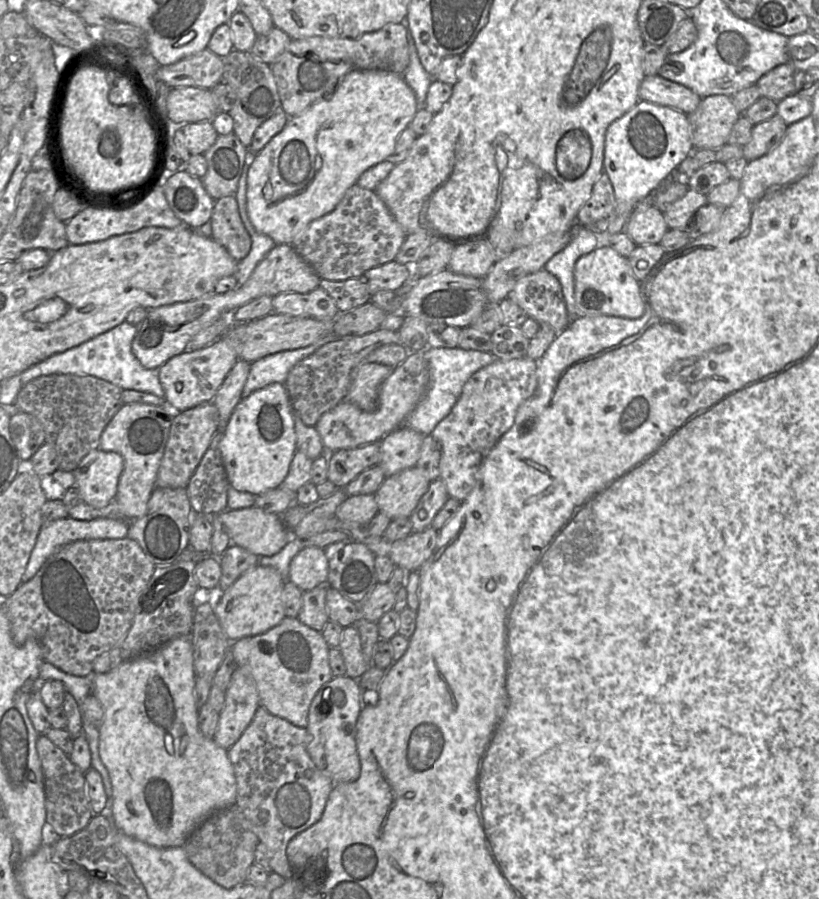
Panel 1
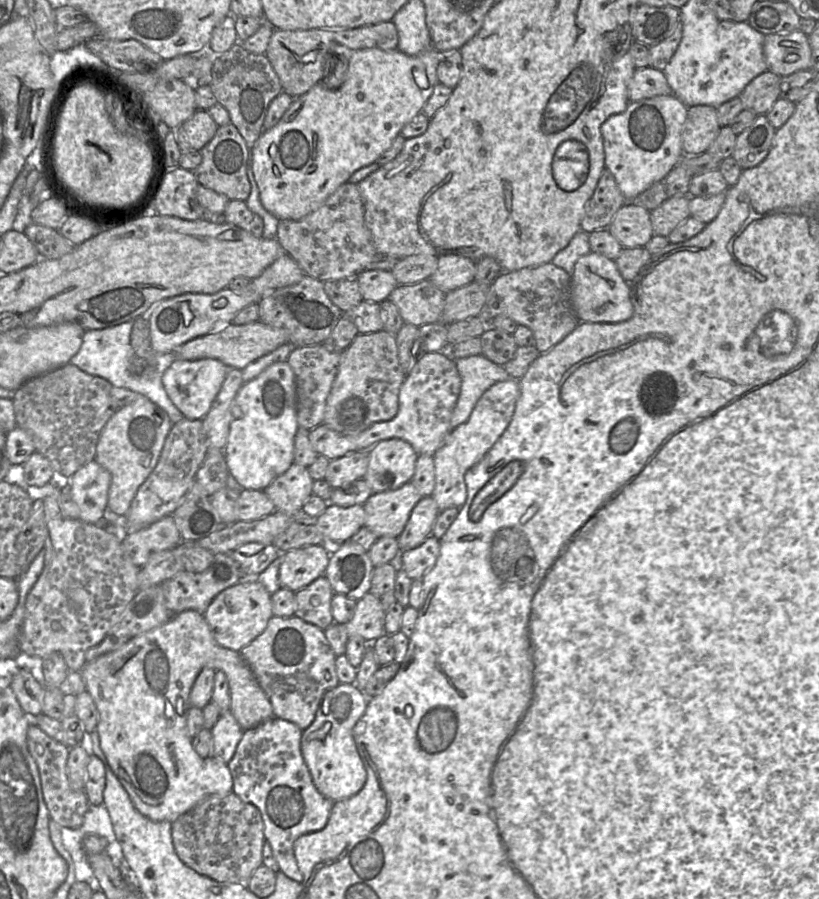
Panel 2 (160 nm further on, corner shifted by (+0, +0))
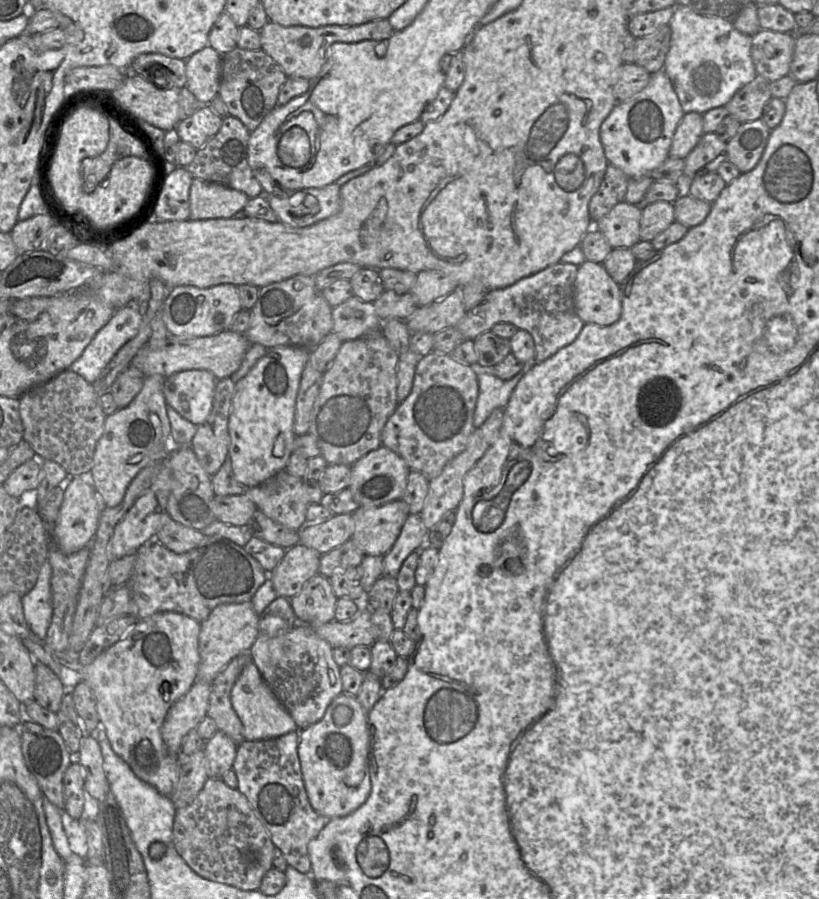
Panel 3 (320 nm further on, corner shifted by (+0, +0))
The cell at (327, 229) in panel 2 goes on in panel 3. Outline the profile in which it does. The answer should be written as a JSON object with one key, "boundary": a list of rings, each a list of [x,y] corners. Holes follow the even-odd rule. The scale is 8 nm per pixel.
{"boundary":[[[336,183],[286,193],[287,196],[264,195],[278,220],[294,228],[311,226],[340,209],[340,186]]]}

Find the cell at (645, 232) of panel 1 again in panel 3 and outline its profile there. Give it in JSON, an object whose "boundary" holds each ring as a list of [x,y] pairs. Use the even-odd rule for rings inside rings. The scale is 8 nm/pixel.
{"boundary":[[[626,201],[617,203],[606,215],[593,223],[612,248],[631,248],[640,241],[642,205]]]}

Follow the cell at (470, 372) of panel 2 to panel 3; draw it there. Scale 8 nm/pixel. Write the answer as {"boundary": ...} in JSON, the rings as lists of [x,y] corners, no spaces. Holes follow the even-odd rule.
{"boundary":[[[474,366],[478,379],[478,398],[474,410],[475,428],[481,426],[494,409],[504,409],[518,382],[526,373],[503,380],[493,374],[492,368]]]}

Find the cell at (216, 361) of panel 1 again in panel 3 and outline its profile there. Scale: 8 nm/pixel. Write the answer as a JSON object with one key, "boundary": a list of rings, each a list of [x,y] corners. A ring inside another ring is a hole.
{"boundary":[[[185,370],[164,379],[163,394],[168,406],[198,426],[211,412],[216,383],[207,370]]]}

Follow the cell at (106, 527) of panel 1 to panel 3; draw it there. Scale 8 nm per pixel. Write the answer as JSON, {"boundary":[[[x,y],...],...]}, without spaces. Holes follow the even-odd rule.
{"boundary":[[[46,560],[41,567],[35,586],[22,597],[25,620],[31,631],[41,640],[46,638],[54,610],[51,575],[51,564]]]}

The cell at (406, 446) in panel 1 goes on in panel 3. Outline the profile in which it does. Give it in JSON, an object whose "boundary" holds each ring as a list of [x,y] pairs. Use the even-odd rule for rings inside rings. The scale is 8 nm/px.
{"boundary":[[[381,445],[351,466],[349,489],[359,506],[378,507],[401,499],[405,492],[410,469],[392,450]]]}

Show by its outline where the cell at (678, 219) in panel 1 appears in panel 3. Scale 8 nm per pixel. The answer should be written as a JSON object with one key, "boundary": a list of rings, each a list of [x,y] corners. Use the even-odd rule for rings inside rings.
{"boundary":[[[669,201],[643,203],[640,221],[640,239],[651,241],[675,221],[674,204]]]}

